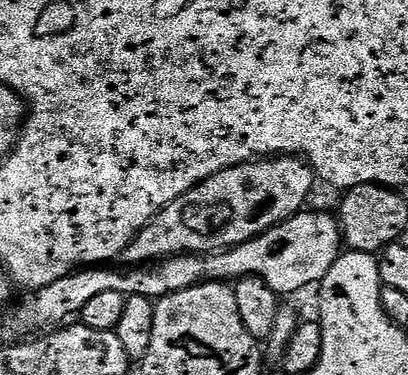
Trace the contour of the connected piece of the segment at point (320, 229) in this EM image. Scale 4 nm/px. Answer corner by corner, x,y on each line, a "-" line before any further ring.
308,213
295,214
293,218
270,228
265,234
259,234
254,240
250,240
246,244
238,244
229,250
221,250
219,254
179,254
173,258
164,258
160,262
149,262
143,266
125,269
125,274
120,270
108,270
112,268
105,268
100,264
91,268
74,270
72,273
62,276
62,280
54,280
54,284
50,284
46,288
33,290
23,295
25,298
21,300
20,307
16,310
16,330
20,336
32,336
37,332
48,332
53,328
63,327
69,320
79,316
88,301
94,296
99,296
101,292
122,292
127,295
146,296
153,300
159,300
168,294
201,286
204,282
227,283
229,280
242,278
261,278
263,282
270,284
270,288
277,296
296,294
299,290
306,289
307,286
314,285
313,287
315,287
317,284
323,283
326,272
330,272
330,268
340,259
342,235
340,223
333,215
331,218
328,214

